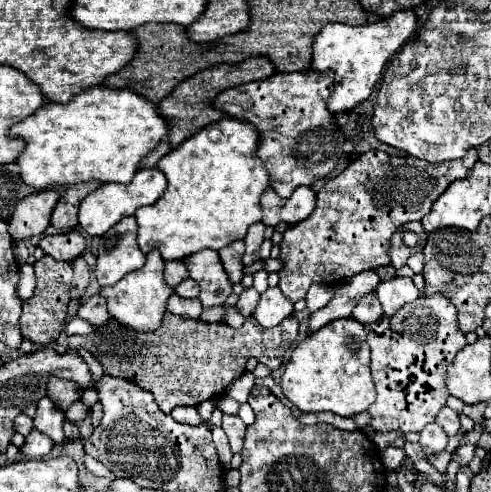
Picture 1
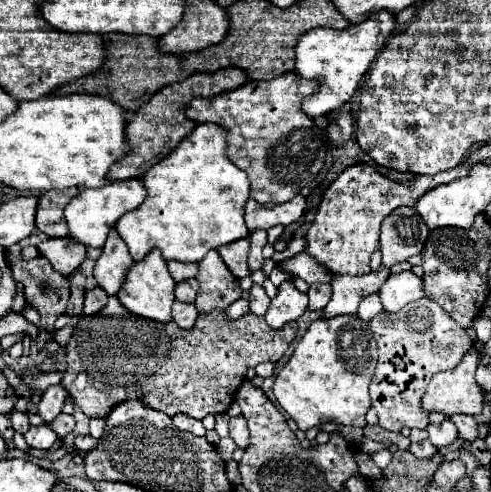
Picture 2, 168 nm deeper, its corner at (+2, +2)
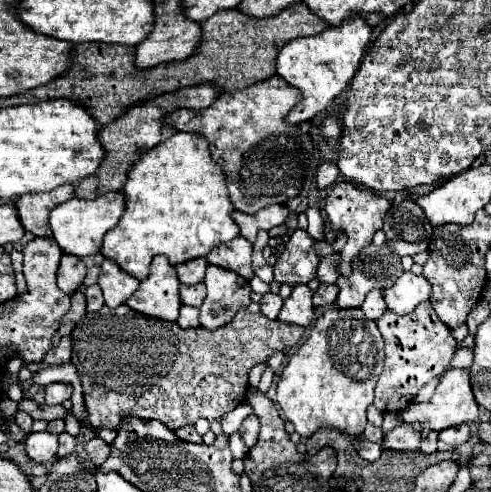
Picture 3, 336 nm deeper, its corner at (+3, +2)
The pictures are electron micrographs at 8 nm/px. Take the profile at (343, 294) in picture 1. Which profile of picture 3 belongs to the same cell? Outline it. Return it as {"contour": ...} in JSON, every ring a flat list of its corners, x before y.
{"contour":[[367,245,361,249,361,255,351,261,351,273,337,279,339,297,335,303,339,309,359,307,371,289,389,289,401,273,401,257,397,259,387,245]]}

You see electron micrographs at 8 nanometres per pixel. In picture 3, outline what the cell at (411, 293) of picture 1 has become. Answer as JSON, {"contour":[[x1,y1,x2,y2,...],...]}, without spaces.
{"contour":[[405,271,397,283,383,291,389,311,397,315,413,313,413,309,431,297,431,283,423,275]]}

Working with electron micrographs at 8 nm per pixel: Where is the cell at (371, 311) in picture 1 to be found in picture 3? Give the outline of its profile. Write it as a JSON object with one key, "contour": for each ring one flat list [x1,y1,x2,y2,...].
{"contour":[[379,289,369,291,367,297,365,297,365,303,361,305,361,309,363,309,363,313,365,313,367,319,377,321,377,319,387,311,387,305,385,305,385,301,383,301,381,291,379,291]]}

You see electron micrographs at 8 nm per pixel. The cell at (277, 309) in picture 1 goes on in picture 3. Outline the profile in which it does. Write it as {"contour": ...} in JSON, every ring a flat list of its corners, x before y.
{"contour":[[295,285,289,299,285,299,283,309,279,313,279,321,295,323,301,327,309,327,313,321,313,291,307,285]]}

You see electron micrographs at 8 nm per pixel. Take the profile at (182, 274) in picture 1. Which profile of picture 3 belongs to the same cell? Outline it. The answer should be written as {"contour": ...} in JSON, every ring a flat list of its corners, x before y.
{"contour":[[199,257,199,259,193,259,193,261,181,263,181,265,177,265,175,269,177,269,177,275,179,275,179,281,181,281,181,283,185,283,185,285,195,285,195,283,201,283,203,277,205,277,207,259,205,259,205,257]]}

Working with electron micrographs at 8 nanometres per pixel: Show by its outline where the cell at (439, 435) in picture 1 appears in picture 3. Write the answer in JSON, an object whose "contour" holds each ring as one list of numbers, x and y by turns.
{"contour":[[459,425,459,427,453,427,453,429,445,429,439,433,439,441,445,443,445,445,451,445,451,447,457,447,465,441,469,441,471,437,471,427,469,425]]}

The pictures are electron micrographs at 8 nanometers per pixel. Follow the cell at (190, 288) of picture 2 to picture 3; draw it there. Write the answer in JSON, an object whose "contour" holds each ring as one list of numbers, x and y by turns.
{"contour":[[197,283,197,285,181,285,181,303,183,305,193,305,199,307,205,299,207,291,205,291,205,283]]}

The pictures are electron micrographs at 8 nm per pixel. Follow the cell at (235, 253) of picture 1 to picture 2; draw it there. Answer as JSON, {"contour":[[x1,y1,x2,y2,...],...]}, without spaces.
{"contour":[[238,239,238,241,232,241,230,245,218,247,218,253,220,253,222,261,232,271,232,275,238,277,238,279,242,279,242,277,246,277,250,273,248,265,246,265,248,249,250,249,250,241,248,239]]}

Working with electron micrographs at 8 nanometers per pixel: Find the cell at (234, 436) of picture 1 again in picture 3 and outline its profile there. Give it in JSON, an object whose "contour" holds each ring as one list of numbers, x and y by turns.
{"contour":[[249,415,241,427,239,427,239,433,245,441,245,445,251,449,255,443,257,443,257,437,259,437,259,419,255,415]]}

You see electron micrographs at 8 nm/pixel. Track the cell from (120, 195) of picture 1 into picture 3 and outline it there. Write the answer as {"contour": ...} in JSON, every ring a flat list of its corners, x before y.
{"contour":[[105,193,91,201,73,197,73,199,57,205,51,211,49,223,51,223,53,239,57,241,61,253,67,253,67,255,87,257,87,255,99,253,105,233,117,225,117,221,123,215,123,209,125,209,125,197,121,193]]}

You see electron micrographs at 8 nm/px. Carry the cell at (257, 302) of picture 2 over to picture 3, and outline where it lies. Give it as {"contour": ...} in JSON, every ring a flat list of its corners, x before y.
{"contour":[[267,293,263,295,263,301,261,301,261,313,269,319,277,319,277,313,281,311,281,305,283,305,283,299,275,293]]}

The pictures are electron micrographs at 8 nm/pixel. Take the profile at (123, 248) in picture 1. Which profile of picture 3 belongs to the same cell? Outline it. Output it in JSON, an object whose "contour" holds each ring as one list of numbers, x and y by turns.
{"contour":[[105,259,101,265,101,275,99,275,99,287,103,289,105,295,105,305,115,309,123,305,133,291,137,291,139,281,131,275,127,275,117,263]]}

